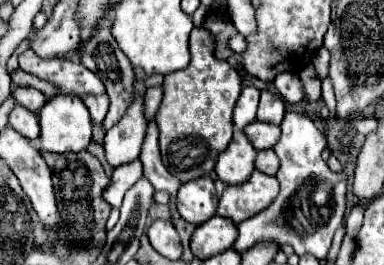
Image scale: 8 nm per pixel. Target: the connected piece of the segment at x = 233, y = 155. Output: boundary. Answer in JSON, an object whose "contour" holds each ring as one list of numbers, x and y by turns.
{"contour":[[234,130,232,142,218,156,214,170,224,184,228,186,242,184,254,170,254,158,256,158,256,148,250,144,250,140,242,130]]}

